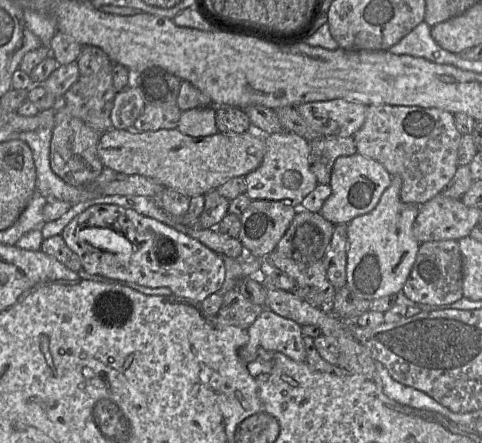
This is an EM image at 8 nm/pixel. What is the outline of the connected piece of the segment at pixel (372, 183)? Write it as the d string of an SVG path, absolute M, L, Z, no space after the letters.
M359 153L338 157L334 162L329 182L331 194L319 213L334 225L348 224L355 217L376 207L383 192L391 184L391 179L392 176L382 164Z

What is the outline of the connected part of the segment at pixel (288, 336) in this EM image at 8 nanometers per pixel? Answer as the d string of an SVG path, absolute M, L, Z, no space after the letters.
M265 308L247 329L249 342L265 350L280 352L297 362L305 361L301 325Z

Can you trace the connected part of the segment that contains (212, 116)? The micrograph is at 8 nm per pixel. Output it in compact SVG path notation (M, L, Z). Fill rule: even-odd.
M211 105L182 111L177 129L191 137L217 134L216 107Z

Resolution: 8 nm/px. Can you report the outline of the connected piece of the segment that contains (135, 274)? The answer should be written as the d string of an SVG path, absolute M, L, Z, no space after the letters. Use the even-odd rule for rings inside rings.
M93 205L74 217L60 235L78 255L82 270L90 275L123 279L150 288L167 287L175 296L199 302L219 292L225 280L221 255L184 232L133 209Z

